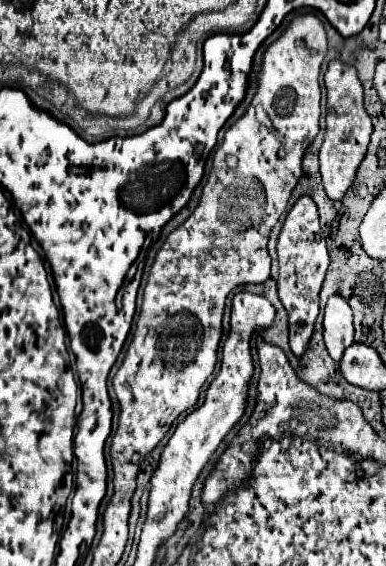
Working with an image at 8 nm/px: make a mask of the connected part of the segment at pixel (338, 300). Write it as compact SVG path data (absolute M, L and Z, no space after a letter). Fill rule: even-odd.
M332 295L324 309L324 343L334 361L340 361L344 349L354 343L352 309L342 295Z

